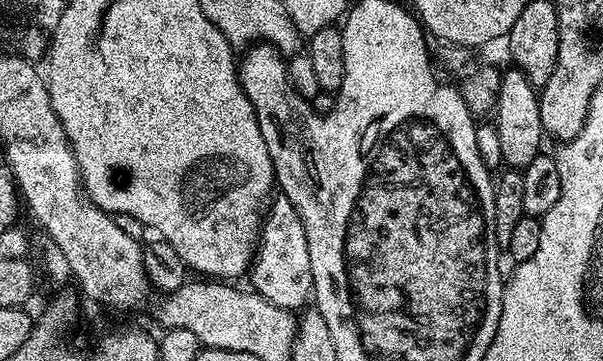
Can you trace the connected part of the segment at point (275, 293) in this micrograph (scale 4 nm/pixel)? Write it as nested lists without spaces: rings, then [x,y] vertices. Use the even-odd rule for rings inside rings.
[[[282,194],[271,201],[263,217],[260,242],[250,269],[251,276],[251,287],[256,293],[279,308],[303,309],[313,295],[312,267],[306,230],[302,226],[302,218],[298,218],[298,210],[294,210],[294,206]]]

